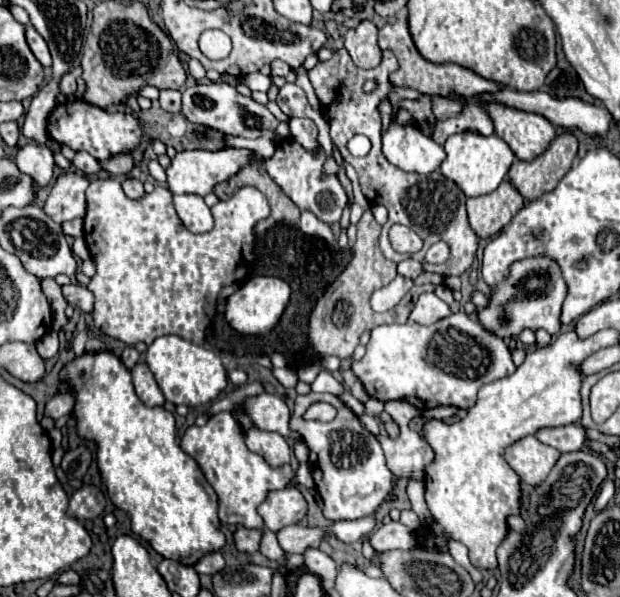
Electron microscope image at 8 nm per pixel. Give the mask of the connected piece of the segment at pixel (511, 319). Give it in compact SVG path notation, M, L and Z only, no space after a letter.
M534 255L510 265L506 279L492 289L488 305L478 309L476 315L480 325L500 339L518 337L524 329L546 329L550 335L556 335L562 329L560 313L566 293L568 287L558 263L546 255Z

